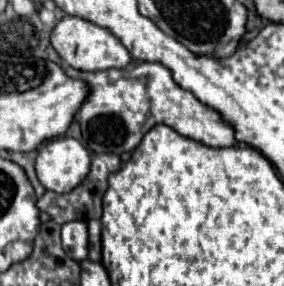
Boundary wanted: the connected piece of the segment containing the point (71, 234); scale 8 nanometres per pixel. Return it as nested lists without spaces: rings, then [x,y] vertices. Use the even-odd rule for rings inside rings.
[[[75,220],[75,222],[63,224],[61,240],[63,240],[63,250],[67,252],[67,256],[79,262],[87,258],[87,224],[85,222]]]

